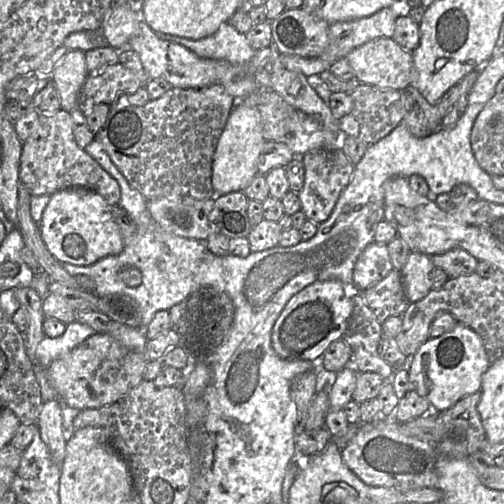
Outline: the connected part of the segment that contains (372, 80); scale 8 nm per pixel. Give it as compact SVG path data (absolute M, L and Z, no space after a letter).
M379 37L353 49L345 56L354 71L355 79L362 84L402 91L416 81L416 68L412 53L402 48L394 38Z

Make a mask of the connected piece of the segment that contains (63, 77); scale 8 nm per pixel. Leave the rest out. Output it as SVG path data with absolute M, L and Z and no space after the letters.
M68 50L51 74L52 82L59 92L61 109L69 113L77 109L88 74L85 52Z

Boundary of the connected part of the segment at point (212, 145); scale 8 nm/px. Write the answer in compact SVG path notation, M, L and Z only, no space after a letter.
M219 84L204 88L173 87L144 106L114 103L95 139L102 144L128 183L147 199L182 196L198 200L214 198L216 193L212 185L213 156L229 115L237 102L238 100Z

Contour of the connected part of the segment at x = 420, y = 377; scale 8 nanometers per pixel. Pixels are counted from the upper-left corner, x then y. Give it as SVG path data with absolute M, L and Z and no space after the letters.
M462 323L439 337L429 338L411 358L408 370L414 390L426 399L434 412L442 412L463 397L480 392L482 376L491 363L479 335Z

